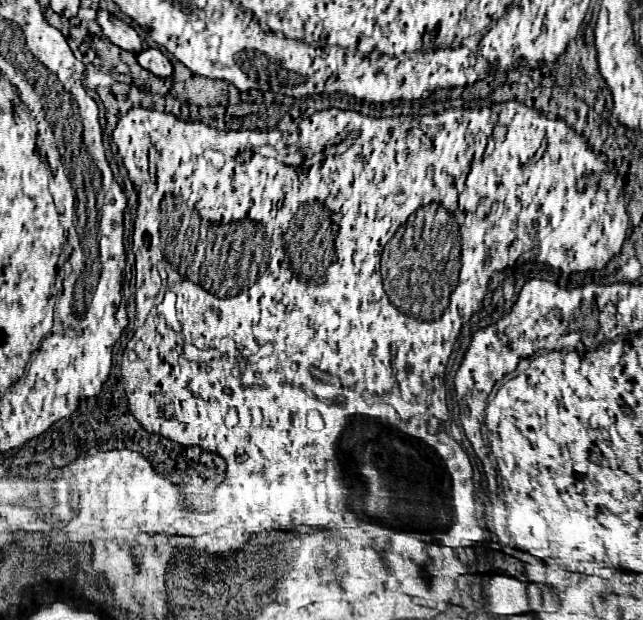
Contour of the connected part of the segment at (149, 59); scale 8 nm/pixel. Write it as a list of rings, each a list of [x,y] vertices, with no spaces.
[[[144,48],[142,52],[136,54],[136,60],[142,68],[150,70],[152,74],[160,76],[160,78],[168,78],[172,74],[172,64],[170,60],[156,48]]]

